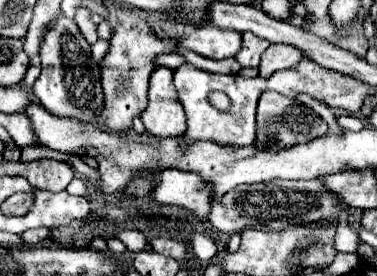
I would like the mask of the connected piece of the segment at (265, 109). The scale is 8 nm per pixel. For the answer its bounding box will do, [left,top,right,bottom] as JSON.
[254,91,328,147]

